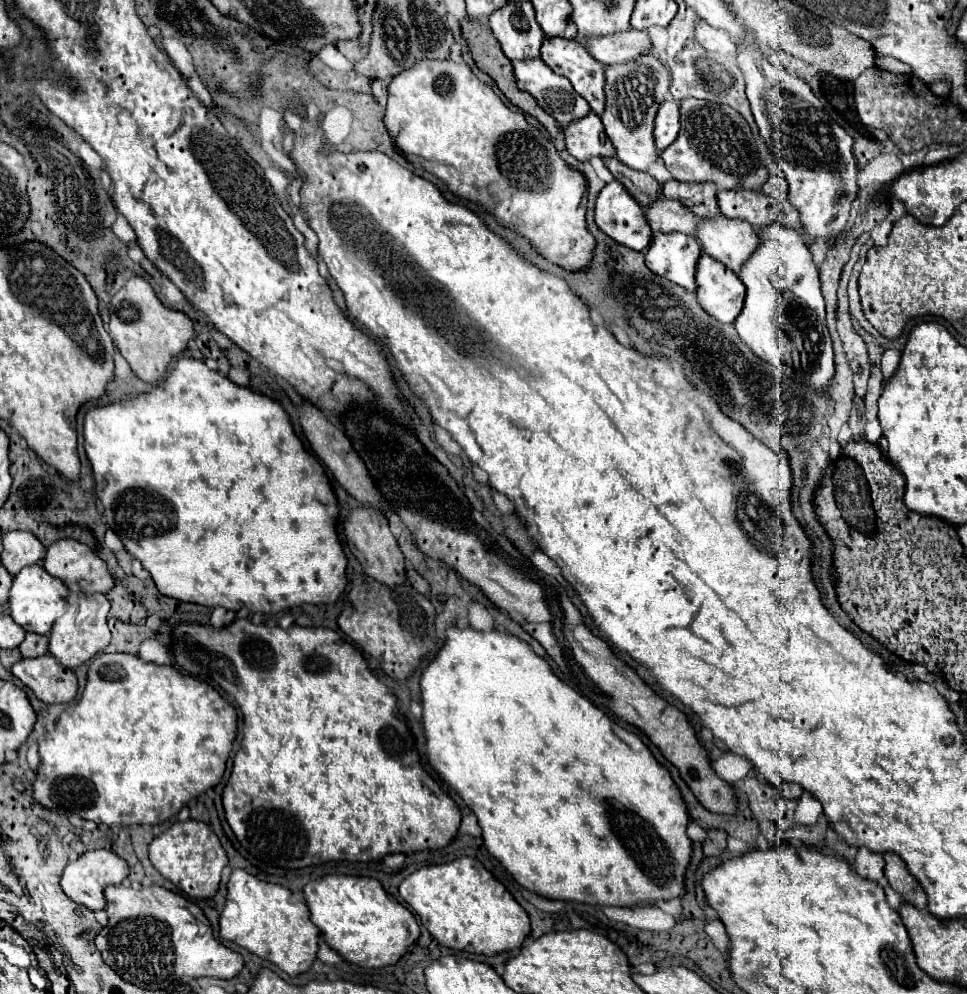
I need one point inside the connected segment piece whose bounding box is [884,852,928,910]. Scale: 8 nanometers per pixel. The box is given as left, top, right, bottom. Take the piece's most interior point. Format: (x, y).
(900, 879)

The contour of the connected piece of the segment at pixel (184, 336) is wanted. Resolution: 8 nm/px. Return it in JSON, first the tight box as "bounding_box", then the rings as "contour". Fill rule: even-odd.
{"bounding_box":[110,276,196,384],"contour":[[[136,276],[130,278],[110,302],[110,336],[134,374],[140,380],[154,384],[166,372],[170,360],[196,336],[196,330],[194,322],[184,312],[164,306],[154,288],[144,278]]]}

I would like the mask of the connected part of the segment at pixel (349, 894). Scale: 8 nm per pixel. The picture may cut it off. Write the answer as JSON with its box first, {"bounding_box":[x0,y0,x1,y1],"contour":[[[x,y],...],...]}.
{"bounding_box":[304,876,420,968],"contour":[[[324,876],[308,882],[304,886],[304,896],[312,922],[320,928],[326,944],[352,964],[364,968],[396,964],[420,936],[420,926],[412,912],[396,904],[374,878]]]}

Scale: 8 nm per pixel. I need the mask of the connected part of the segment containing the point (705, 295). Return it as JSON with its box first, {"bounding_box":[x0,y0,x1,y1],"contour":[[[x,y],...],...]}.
{"bounding_box":[696,252,746,324],"contour":[[[702,252],[696,262],[696,284],[698,284],[696,298],[702,304],[702,308],[708,314],[716,316],[716,320],[720,320],[724,324],[732,324],[736,320],[736,316],[740,314],[742,304],[744,304],[744,296],[746,296],[746,288],[740,282],[738,274],[734,274],[730,268],[726,268],[718,260],[714,260],[712,256]]]}

